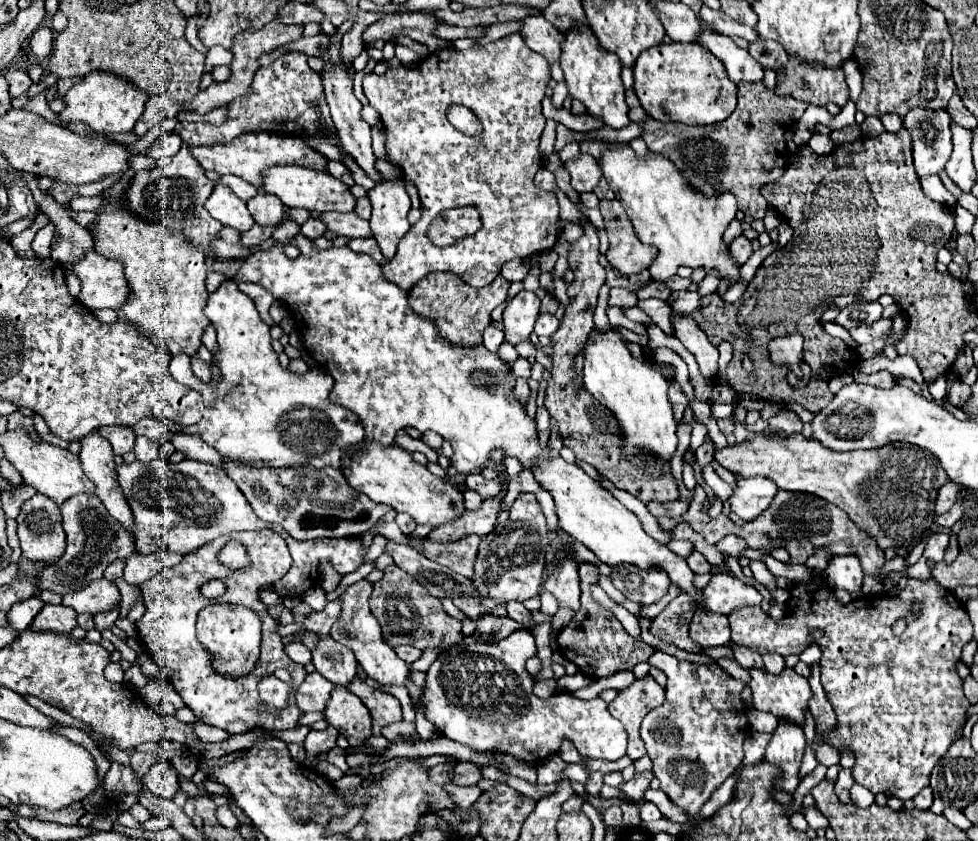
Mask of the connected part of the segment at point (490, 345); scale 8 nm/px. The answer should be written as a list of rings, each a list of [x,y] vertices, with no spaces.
[[[488,325],[484,329],[484,347],[490,351],[498,351],[500,343],[504,341],[504,333],[500,329],[496,329],[494,325]]]

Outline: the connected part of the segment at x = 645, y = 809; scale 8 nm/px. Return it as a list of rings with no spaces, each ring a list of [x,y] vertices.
[[[644,803],[642,809],[640,809],[640,817],[642,817],[644,823],[648,823],[648,821],[656,821],[656,819],[660,819],[660,811],[656,809],[656,805],[652,805],[652,803]]]

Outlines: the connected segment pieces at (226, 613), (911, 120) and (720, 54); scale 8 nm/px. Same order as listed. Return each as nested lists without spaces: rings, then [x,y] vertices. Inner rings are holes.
[[[214,603],[198,613],[196,629],[200,643],[216,659],[214,663],[216,671],[224,671],[226,675],[244,675],[252,671],[252,665],[256,665],[256,655],[260,653],[260,637],[262,637],[262,621],[256,615],[256,611],[244,605]]]
[[[912,107],[902,117],[904,127],[912,135],[914,165],[922,177],[926,173],[940,173],[952,155],[950,117],[944,109],[932,111],[926,107]]]
[[[702,29],[700,35],[700,45],[710,49],[726,67],[728,77],[732,83],[758,83],[764,77],[764,69],[762,65],[750,57],[748,49],[740,49],[736,47],[736,43],[720,33],[712,33],[708,29]]]

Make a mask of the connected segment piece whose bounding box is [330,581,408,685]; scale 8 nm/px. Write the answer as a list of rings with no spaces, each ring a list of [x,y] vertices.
[[[358,581],[354,585],[350,585],[338,599],[342,603],[342,611],[340,617],[336,619],[336,623],[332,625],[332,637],[336,641],[340,641],[342,645],[350,647],[358,659],[358,663],[364,667],[364,671],[368,673],[370,679],[382,683],[382,685],[406,685],[408,683],[408,665],[404,661],[400,661],[400,657],[396,657],[394,649],[384,641],[382,631],[380,631],[380,623],[376,621],[376,617],[370,613],[368,607],[368,597],[372,593],[372,585],[368,581]]]

